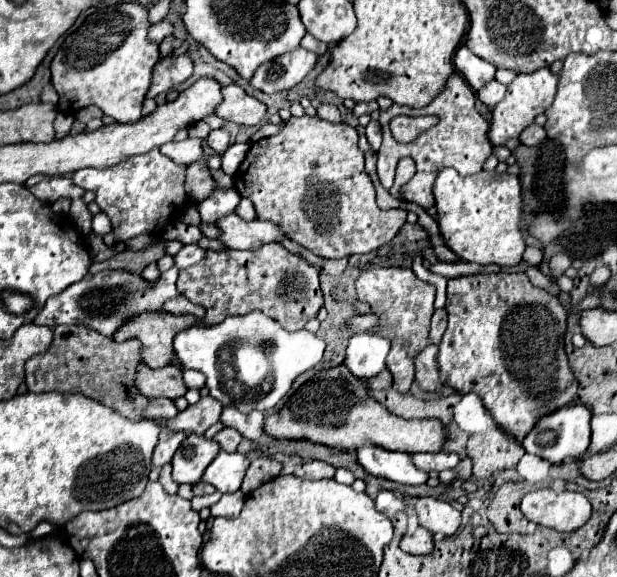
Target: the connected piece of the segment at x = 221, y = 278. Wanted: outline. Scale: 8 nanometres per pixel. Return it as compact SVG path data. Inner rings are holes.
M269 242L253 250L207 250L199 264L179 270L177 290L193 304L207 310L203 318L205 326L215 326L227 316L243 316L259 310L277 320L285 330L295 332L301 330L307 320L315 318L323 306L319 270L305 258L287 252L277 242Z

